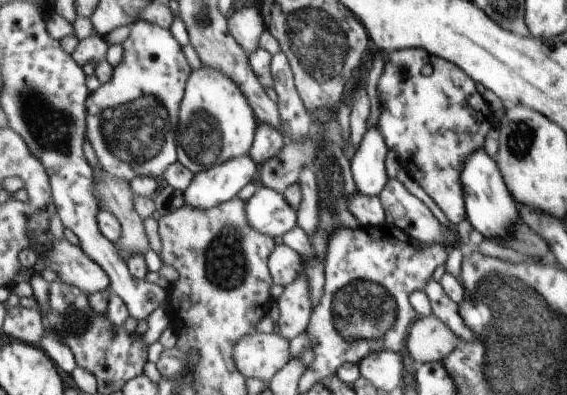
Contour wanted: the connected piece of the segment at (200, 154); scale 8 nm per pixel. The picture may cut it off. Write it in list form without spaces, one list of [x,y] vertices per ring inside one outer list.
[[[205,65],[190,76],[179,121],[182,123],[180,162],[199,173],[251,154],[262,123],[242,86],[224,72]]]

